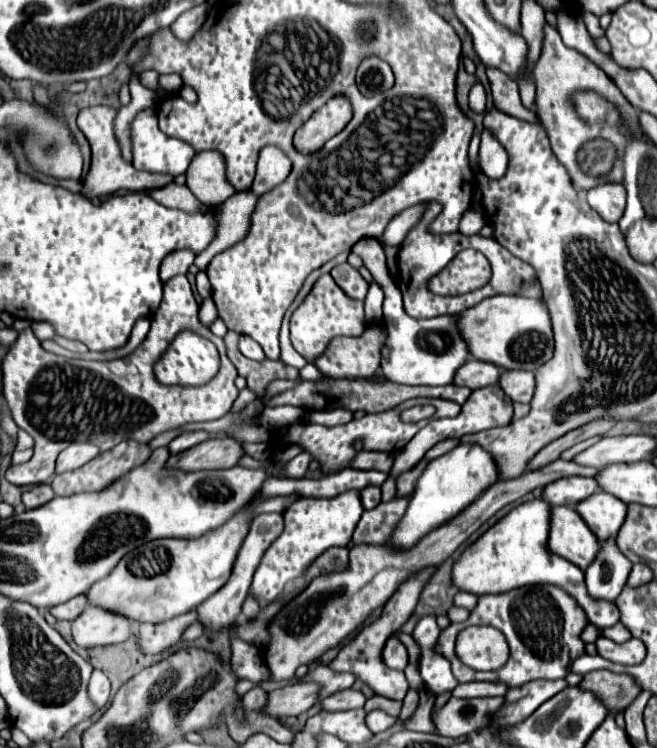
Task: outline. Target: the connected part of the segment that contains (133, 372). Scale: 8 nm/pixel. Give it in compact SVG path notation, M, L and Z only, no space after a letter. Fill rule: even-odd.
M185 276L171 278L163 286L163 302L159 312L151 318L151 330L143 344L131 356L113 362L67 360L49 354L41 348L31 328L21 330L1 362L3 396L15 424L35 440L35 446L29 462L11 464L5 470L5 480L15 486L47 482L47 478L55 474L55 458L71 442L93 442L101 450L111 450L121 440L133 438L137 442L149 442L157 434L179 428L187 422L217 420L229 412L239 395L235 385L237 368L227 356L223 338L217 338L199 322L197 310L199 306L189 280ZM183 328L195 328L195 332L211 340L219 350L219 374L203 388L167 388L153 376L155 360Z

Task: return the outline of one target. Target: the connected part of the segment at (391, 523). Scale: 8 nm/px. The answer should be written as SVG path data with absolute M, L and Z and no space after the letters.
M395 498L373 510L365 510L353 532L353 544L387 542L391 528L395 528L395 520L403 516L403 508L407 508L407 498Z

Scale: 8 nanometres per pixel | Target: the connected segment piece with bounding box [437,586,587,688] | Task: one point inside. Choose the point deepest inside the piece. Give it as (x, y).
(543, 625)

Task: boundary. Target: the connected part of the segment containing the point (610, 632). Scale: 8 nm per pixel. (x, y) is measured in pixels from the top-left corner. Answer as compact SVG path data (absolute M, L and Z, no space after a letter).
M615 624L615 626L611 626L611 628L607 628L607 630L603 630L601 632L603 636L607 636L607 638L611 638L613 642L617 642L617 644L623 644L625 640L629 640L631 638L631 634L627 632L627 628L623 628L623 624Z

